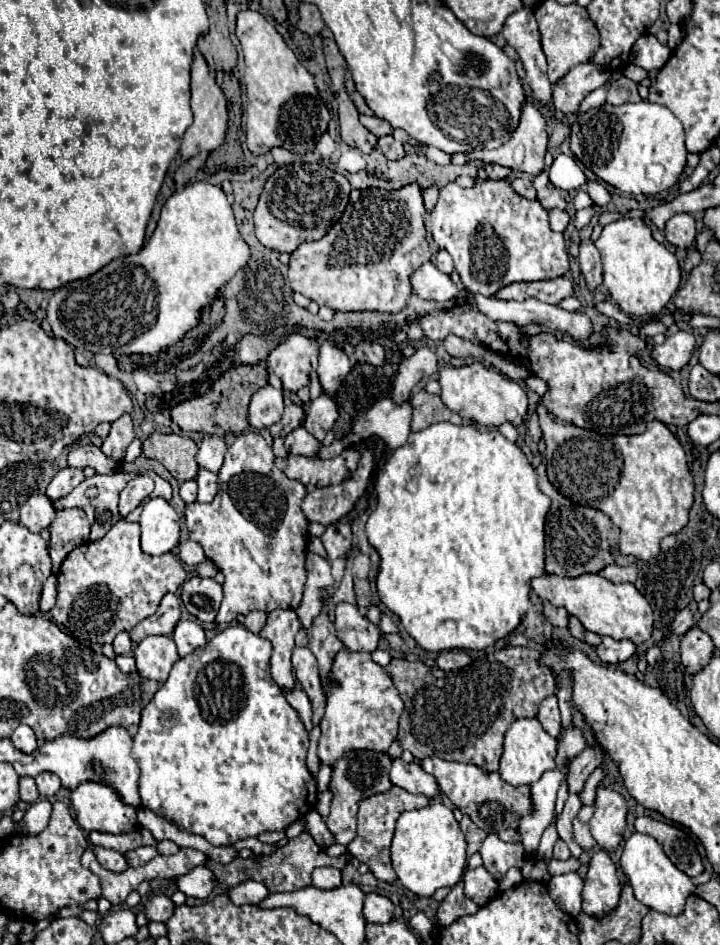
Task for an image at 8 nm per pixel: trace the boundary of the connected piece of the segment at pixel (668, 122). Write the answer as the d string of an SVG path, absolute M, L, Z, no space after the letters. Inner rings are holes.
M644 100L636 104L630 102L630 104L620 104L620 106L604 104L604 106L588 110L582 116L576 116L576 120L570 126L570 150L600 180L618 188L624 194L652 196L652 194L670 190L678 182L686 166L682 122L666 106L644 102Z

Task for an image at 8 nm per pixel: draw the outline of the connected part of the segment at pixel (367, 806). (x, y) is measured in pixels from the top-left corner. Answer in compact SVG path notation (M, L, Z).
M392 786L388 792L380 792L374 796L368 796L364 800L360 800L360 810L358 810L358 830L356 830L356 838L348 844L348 852L358 858L360 862L368 864L370 872L382 880L382 882L394 882L396 880L396 872L392 868L390 862L390 842L394 836L394 824L398 820L398 816L406 810L418 810L418 808L426 808L430 804L428 796L420 796L420 794L410 794L404 792L402 788Z

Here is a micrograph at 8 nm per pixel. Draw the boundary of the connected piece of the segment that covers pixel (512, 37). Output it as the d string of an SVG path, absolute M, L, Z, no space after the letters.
M522 8L508 16L502 34L506 42L518 52L524 70L526 82L542 104L548 104L552 98L552 86L546 76L546 56L540 44L540 28L536 24L534 12L530 8Z

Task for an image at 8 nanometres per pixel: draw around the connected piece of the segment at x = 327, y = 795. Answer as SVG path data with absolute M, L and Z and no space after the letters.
M322 792L322 794L318 796L318 804L316 804L316 810L320 812L322 818L328 816L330 806L332 806L332 792Z

